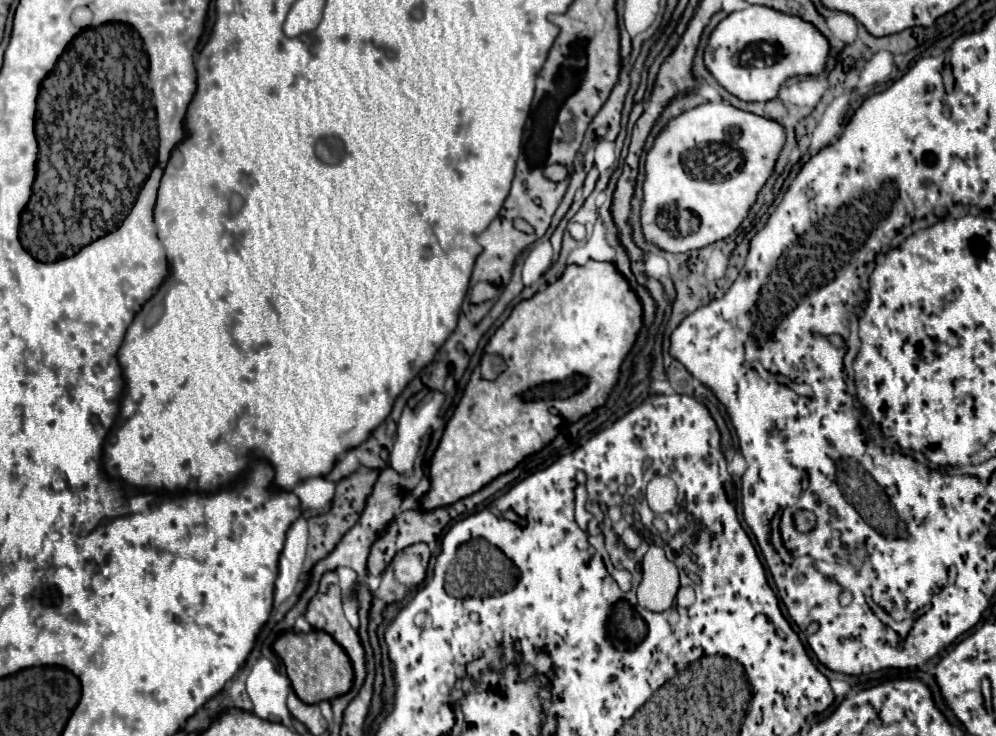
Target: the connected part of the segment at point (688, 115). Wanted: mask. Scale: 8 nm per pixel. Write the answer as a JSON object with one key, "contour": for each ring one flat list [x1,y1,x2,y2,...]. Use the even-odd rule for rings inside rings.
{"contour":[[706,102,674,118,646,156,642,204,644,236,666,252,688,252,732,236,748,216,758,192,774,172,786,134,776,120,744,112,728,102]]}

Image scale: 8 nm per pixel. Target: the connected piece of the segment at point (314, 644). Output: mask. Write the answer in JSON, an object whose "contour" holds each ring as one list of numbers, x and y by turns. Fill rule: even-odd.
{"contour":[[320,630,308,634,286,632,274,642,274,652,286,664,286,674,296,690,296,696,306,704,334,700,336,696,342,696,352,688,354,682,352,662,348,660,344,648,340,648,340,644,336,644,336,640,332,640,332,636,328,636,326,632]]}

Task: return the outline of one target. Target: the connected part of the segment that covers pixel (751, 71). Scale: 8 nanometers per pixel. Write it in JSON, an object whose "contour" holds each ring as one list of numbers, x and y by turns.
{"contour":[[750,6,732,12,716,26,704,60,714,78,730,94,748,102,770,102,778,98,788,78,812,76,812,70,824,70,828,54,830,44,814,24,768,6]]}

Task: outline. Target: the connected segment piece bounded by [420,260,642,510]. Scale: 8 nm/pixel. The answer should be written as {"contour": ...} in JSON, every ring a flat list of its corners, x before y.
{"contour":[[588,260,584,266,578,266,578,264,570,264,566,266,566,270,562,272,562,276,546,286,544,290,536,292,532,298,520,302,514,306,512,314,508,316,508,320,494,332,494,336,490,338,488,346,486,346,486,352,490,354,498,354,504,362,506,362,506,370,496,378,496,380,470,380,466,390,464,390,464,396,462,400,458,402,446,430,444,430,444,436,440,440,440,446,436,450,436,454,432,456,432,462,430,462,430,490,422,496,420,504,424,510,434,510,438,506,448,506,448,504,454,504,466,496,470,496,472,492,478,492,480,488,484,488,488,482,492,482,496,476,512,470,516,464,520,464,526,456,530,454,536,454,540,452,546,444,550,444,556,436,558,436,558,426,562,424,564,416,570,414,572,420,578,420,582,418,584,414,590,414,594,412,596,408,604,406,612,388,618,384,618,378,620,378,620,372,622,372,622,362,626,360,628,352,632,350,636,338,638,338,638,332,642,328,642,302,640,298,636,296,636,292,630,288,628,280,624,280,624,276,620,276,620,272,616,272,616,266,612,262,596,262,596,260]]}

